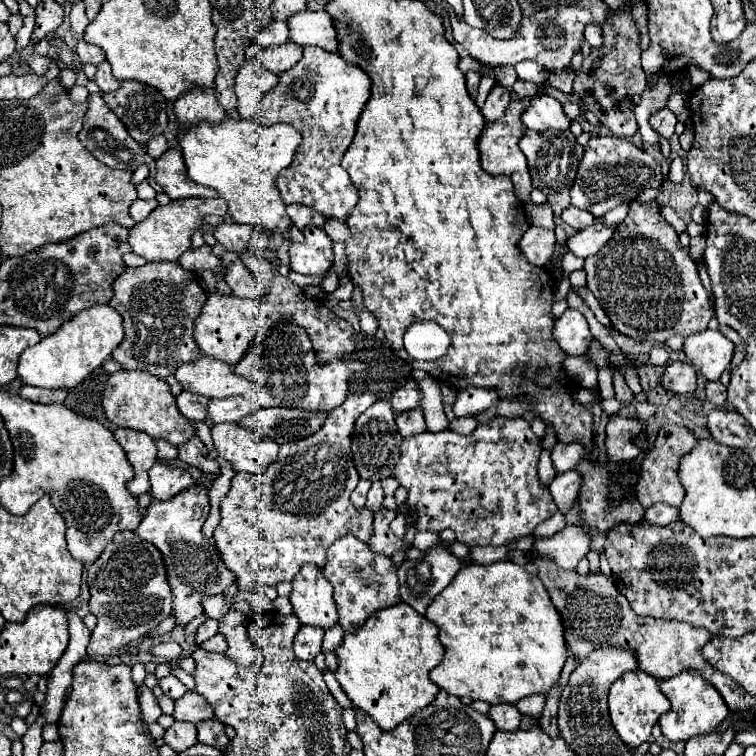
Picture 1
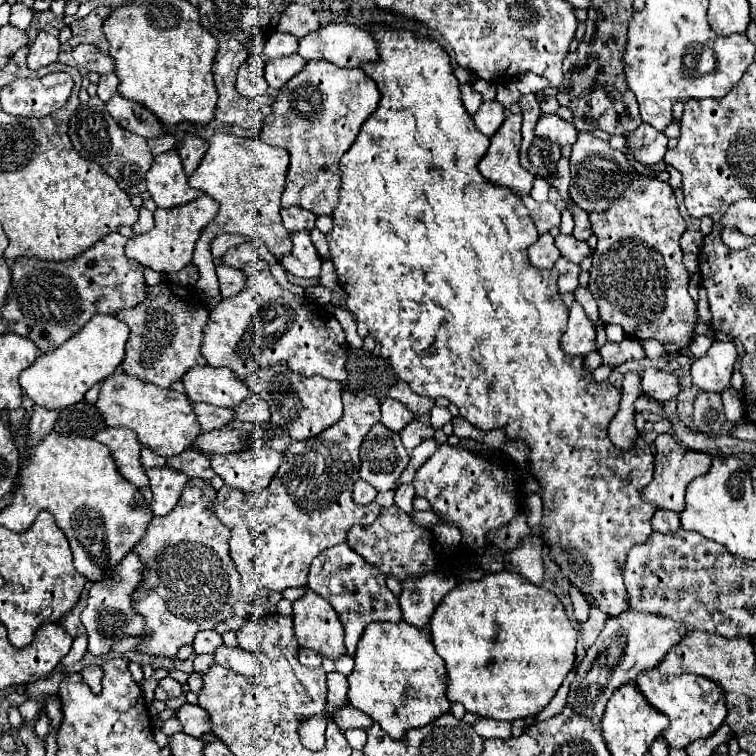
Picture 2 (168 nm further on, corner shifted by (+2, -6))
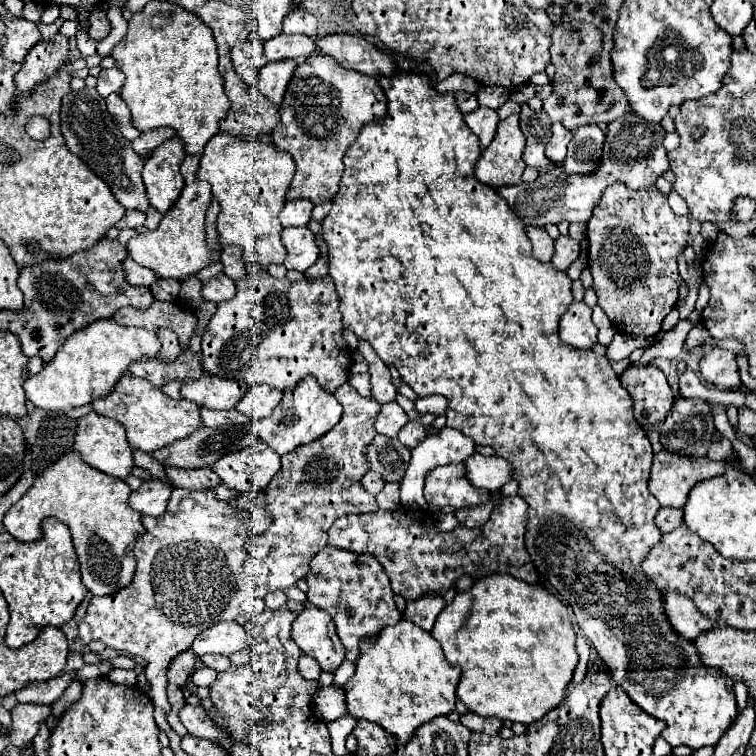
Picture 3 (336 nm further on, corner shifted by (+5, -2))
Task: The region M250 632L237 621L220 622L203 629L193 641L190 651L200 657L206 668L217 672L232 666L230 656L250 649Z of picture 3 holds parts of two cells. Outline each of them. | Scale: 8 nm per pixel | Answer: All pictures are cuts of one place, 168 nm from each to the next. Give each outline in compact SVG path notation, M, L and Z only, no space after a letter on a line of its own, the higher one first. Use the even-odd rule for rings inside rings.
M225 621L203 629L193 641L190 651L198 657L207 654L230 657L236 652L250 649L250 644L250 632L246 625L241 626L237 621Z
M207 654L200 656L201 662L206 668L216 670L217 672L222 670L227 670L227 667L232 666L228 656L223 656L220 654Z

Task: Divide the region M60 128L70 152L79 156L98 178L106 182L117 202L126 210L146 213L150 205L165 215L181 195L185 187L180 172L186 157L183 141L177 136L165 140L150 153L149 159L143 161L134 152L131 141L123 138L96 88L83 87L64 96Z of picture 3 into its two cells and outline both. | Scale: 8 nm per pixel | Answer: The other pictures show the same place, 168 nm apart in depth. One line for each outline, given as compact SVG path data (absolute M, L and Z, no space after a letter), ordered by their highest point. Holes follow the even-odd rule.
M83 87L64 96L60 128L70 152L79 156L98 178L106 182L123 208L147 212L150 204L142 179L144 161L134 152L131 141L123 138L96 88Z
M179 137L165 140L144 161L142 179L150 206L166 214L178 200L185 181L180 166L185 159L183 141Z

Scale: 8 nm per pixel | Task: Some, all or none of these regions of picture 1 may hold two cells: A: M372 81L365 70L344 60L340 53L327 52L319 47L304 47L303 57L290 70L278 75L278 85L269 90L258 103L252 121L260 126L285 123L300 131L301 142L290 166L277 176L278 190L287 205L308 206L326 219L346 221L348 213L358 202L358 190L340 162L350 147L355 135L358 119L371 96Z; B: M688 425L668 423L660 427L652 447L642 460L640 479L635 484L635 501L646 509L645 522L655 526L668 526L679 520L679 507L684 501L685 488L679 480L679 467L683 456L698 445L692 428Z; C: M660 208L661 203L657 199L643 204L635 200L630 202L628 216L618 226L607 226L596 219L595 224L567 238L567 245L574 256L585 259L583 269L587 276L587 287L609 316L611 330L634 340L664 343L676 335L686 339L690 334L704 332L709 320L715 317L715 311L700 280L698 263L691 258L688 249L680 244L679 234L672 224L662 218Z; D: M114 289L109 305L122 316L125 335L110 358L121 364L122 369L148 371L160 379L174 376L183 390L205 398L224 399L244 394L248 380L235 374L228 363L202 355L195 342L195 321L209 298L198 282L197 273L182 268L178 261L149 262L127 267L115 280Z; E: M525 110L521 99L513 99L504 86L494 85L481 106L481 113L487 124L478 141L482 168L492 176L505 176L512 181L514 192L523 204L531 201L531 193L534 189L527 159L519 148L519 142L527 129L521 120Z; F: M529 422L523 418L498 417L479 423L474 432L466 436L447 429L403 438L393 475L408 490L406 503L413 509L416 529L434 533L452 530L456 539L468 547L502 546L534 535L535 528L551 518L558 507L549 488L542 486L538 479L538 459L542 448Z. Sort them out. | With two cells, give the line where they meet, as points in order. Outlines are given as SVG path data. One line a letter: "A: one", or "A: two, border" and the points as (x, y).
A: one
B: two, border (678, 507), (665, 502), (656, 502), (647, 508)
C: two, border (617, 226), (607, 242), (596, 253), (589, 255), (585, 259)
D: two, border (202, 355), (191, 361), (184, 362), (173, 375)
E: two, border (512, 98), (501, 117), (487, 122)
F: one

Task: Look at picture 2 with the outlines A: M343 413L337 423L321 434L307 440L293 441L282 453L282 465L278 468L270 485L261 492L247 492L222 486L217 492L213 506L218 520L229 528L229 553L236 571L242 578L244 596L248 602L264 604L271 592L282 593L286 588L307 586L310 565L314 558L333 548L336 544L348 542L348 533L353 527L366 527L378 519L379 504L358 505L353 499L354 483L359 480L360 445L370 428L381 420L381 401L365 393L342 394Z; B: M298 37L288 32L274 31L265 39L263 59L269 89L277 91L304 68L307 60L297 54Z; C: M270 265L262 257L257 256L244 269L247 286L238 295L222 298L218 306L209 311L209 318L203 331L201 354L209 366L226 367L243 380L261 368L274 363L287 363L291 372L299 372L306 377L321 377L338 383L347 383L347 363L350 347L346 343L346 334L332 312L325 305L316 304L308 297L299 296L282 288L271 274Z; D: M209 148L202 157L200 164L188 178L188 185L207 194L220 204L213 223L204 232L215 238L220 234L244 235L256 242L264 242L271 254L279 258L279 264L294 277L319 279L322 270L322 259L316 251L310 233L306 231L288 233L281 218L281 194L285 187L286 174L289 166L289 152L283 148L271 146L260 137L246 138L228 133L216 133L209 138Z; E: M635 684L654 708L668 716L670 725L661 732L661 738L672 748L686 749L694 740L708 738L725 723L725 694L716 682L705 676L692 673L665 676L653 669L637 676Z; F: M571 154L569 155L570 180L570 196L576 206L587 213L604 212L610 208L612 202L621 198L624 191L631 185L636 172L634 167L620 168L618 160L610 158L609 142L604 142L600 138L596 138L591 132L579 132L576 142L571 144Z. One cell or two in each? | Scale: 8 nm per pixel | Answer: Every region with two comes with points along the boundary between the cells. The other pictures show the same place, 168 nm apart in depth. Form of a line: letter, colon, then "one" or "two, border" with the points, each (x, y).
A: one
B: two, border (296, 53), (273, 57), (265, 61)
C: one
D: two, border (291, 235), (292, 247), (279, 259)
E: one
F: one

